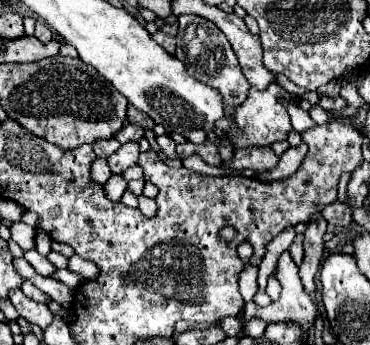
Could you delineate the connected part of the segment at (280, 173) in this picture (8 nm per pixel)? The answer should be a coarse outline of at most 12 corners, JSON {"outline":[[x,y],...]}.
{"outline":[[307,144],[285,150],[275,168],[257,173],[263,182],[287,178],[299,168]]}

